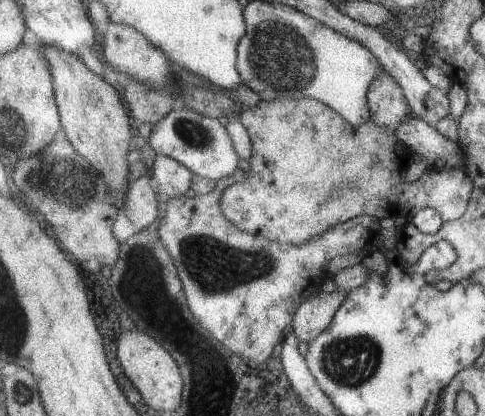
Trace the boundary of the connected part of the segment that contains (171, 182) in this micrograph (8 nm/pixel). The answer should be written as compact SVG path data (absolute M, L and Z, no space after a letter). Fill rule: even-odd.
M157 155L150 173L157 184L159 192L166 193L169 199L185 195L191 189L191 185L193 185L193 171L173 157Z

